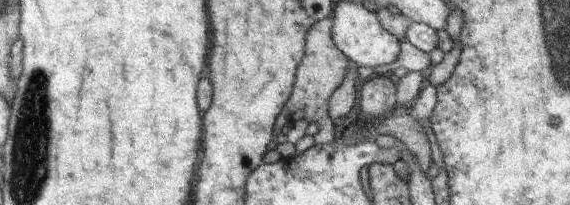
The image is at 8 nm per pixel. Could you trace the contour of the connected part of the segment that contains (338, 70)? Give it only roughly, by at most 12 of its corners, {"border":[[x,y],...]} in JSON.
{"border":[[332,18],[306,33],[295,91],[277,117],[281,134],[299,119],[334,139],[327,107],[350,59],[333,43]]}

